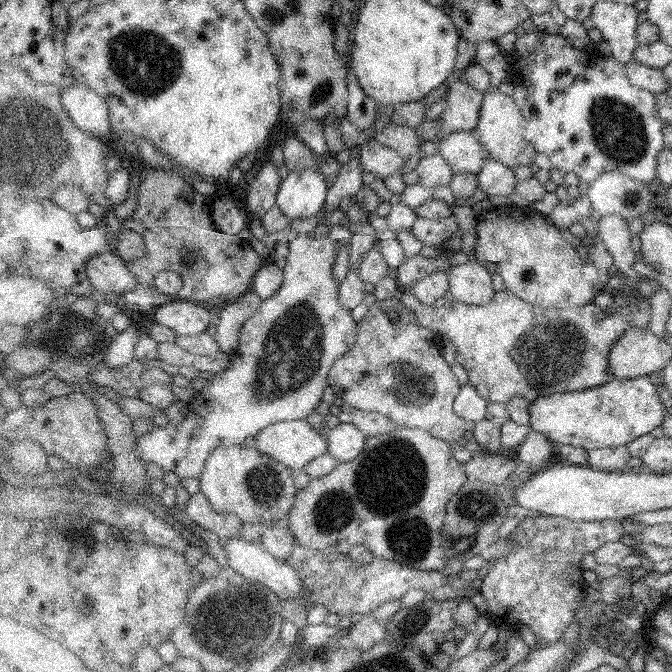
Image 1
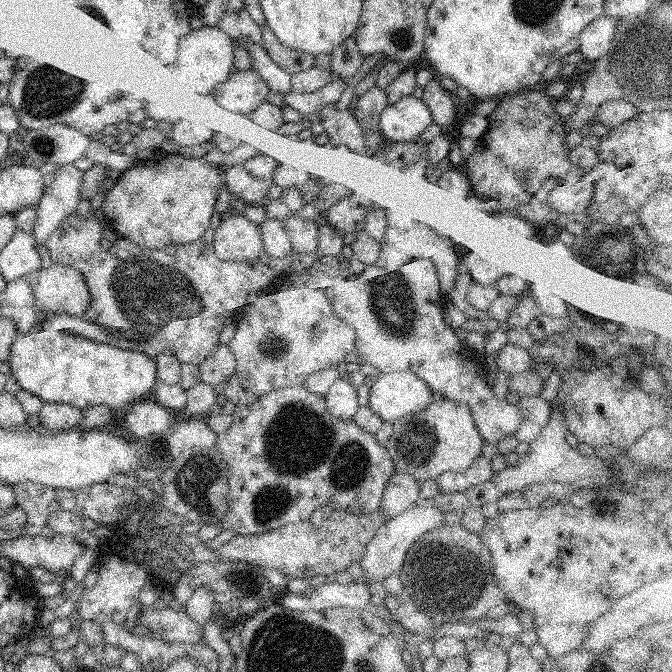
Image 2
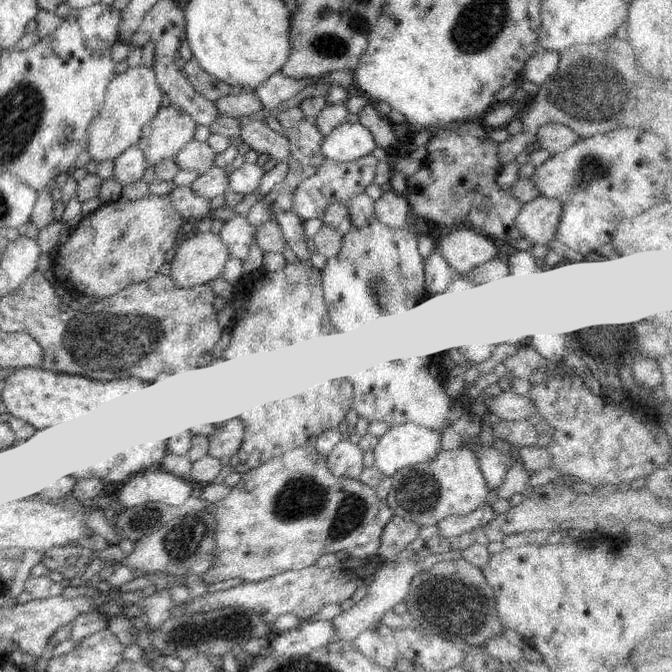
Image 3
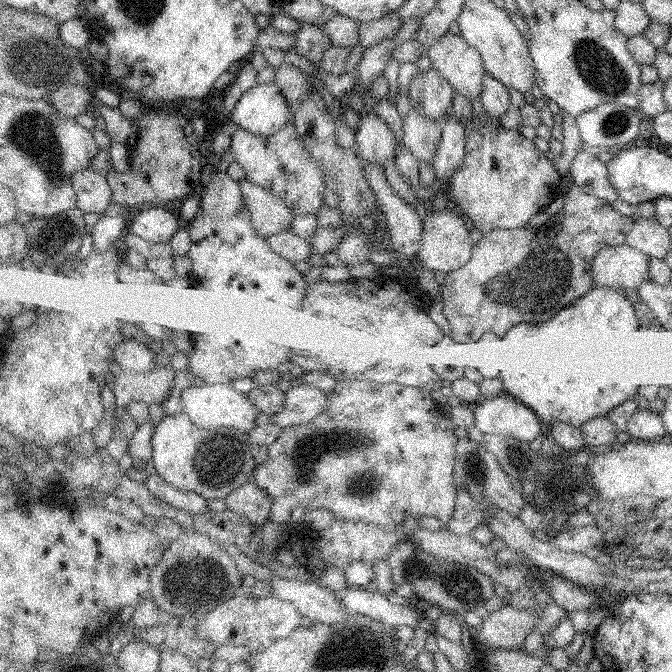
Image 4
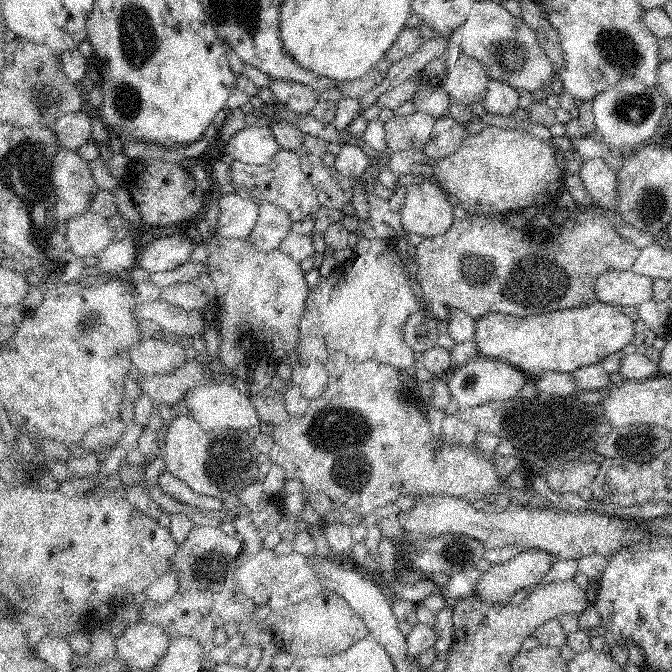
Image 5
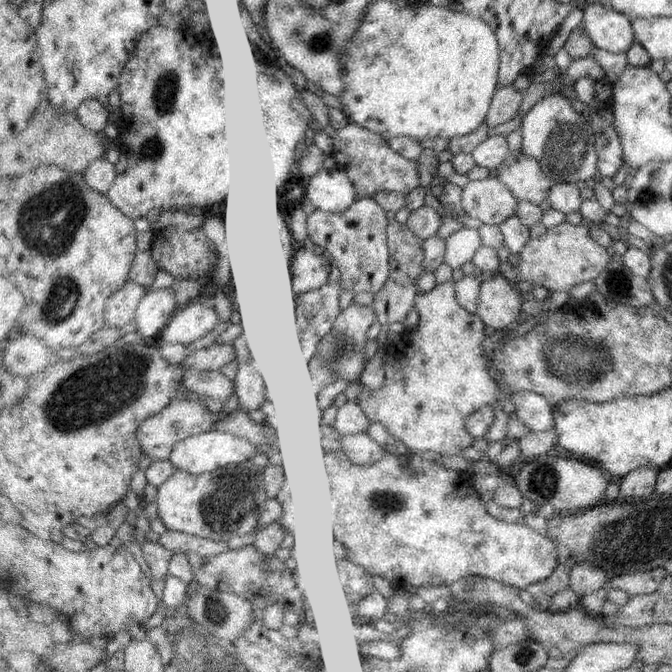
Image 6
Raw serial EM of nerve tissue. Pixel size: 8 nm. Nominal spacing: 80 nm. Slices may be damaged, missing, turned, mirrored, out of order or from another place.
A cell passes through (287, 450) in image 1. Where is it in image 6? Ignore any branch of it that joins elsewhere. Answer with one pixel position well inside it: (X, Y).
(212, 451)

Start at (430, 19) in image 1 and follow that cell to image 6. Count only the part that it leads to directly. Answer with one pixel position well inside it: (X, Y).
(427, 75)

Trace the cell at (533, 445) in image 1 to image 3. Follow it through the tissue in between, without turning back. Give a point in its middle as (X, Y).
(148, 486)

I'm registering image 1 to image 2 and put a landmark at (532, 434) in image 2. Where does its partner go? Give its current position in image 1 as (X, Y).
(146, 460)

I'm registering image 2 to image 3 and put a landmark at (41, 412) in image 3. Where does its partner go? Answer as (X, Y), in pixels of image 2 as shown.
(50, 381)

